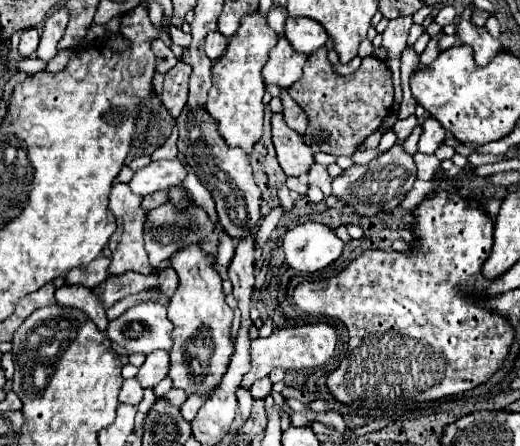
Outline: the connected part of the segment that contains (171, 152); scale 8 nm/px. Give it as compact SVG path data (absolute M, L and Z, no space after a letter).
M176 122L173 125L172 132L167 138L163 146L156 149L152 155L151 160L156 161L160 159L172 160L178 155L177 141L179 131Z

